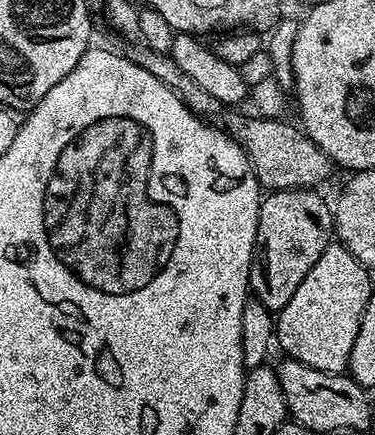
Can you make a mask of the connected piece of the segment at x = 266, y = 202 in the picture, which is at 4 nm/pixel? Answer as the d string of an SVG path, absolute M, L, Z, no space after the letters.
M314 188L275 190L267 193L258 203L258 223L256 224L256 240L254 241L254 263L250 265L250 288L253 297L264 304L272 312L277 312L292 300L296 288L300 288L300 280L312 272L312 264L320 260L324 248L332 245L334 234L334 212L331 203L325 202Z

